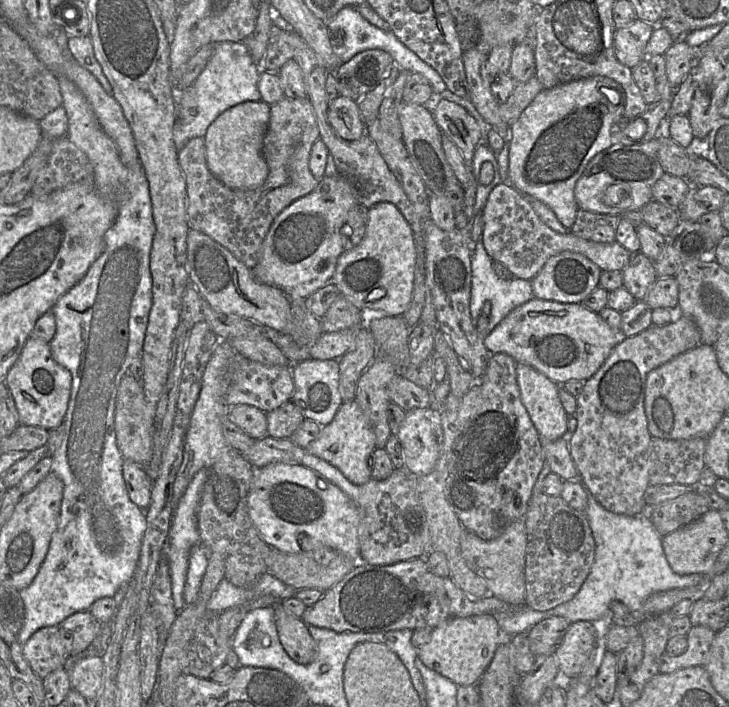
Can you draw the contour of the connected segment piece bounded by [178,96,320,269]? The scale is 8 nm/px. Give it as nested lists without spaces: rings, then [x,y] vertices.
[[[284,96],[281,100],[272,104],[270,108],[270,120],[262,147],[269,173],[264,183],[257,188],[248,190],[231,189],[215,177],[207,166],[204,137],[190,139],[178,152],[178,163],[186,183],[189,228],[201,231],[211,237],[250,269],[257,265],[262,243],[279,213],[295,200],[314,191],[319,183],[319,180],[310,171],[309,166],[311,148],[314,142],[320,138],[316,115],[309,98],[289,98]]]

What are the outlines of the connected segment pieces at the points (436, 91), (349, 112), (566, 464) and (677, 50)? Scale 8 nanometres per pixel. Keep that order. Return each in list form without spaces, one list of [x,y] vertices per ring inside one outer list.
[[[351,6],[342,8],[329,22],[327,22],[327,25],[334,30],[336,53],[342,64],[348,62],[354,55],[363,50],[378,48],[388,52],[392,56],[394,63],[397,64],[401,70],[420,73],[429,81],[433,94],[430,99],[422,105],[432,112],[442,99],[446,99],[464,107],[484,130],[483,141],[481,143],[485,143],[488,146],[485,131],[490,127],[488,127],[481,115],[477,112],[472,102],[469,99],[462,98],[448,90],[440,74],[405,46],[395,36],[392,30],[385,31],[373,25]]]
[[[343,96],[331,99],[327,118],[335,132],[345,140],[354,141],[367,133],[355,100]]]
[[[563,436],[554,441],[543,443],[543,455],[548,461],[552,473],[558,474],[563,480],[577,480],[579,473],[570,454],[568,438]]]
[[[686,42],[672,44],[664,53],[666,78],[675,89],[693,71],[697,62],[697,49]]]

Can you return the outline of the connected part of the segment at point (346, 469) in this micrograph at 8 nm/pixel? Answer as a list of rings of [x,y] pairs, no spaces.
[[[355,400],[343,403],[333,420],[322,427],[319,436],[305,449],[339,469],[352,484],[363,485],[371,479],[368,458],[376,449],[375,436]]]

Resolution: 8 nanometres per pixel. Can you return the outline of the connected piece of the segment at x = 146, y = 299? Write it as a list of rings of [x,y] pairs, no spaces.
[[[57,76],[57,81],[62,95],[62,107],[66,111],[68,119],[68,138],[74,145],[82,150],[88,157],[94,170],[93,184],[98,193],[113,201],[117,206],[117,217],[113,225],[107,230],[104,236],[105,248],[99,258],[90,266],[84,277],[64,295],[60,297],[53,306],[51,312],[55,317],[56,332],[49,342],[53,359],[66,368],[72,376],[71,396],[68,409],[63,421],[64,436],[60,446],[56,449],[52,458],[51,472],[54,473],[64,485],[63,499],[61,504],[60,518],[58,526],[52,535],[46,557],[33,581],[29,586],[20,591],[25,606],[25,621],[22,629],[16,636],[17,641],[23,646],[28,639],[39,629],[44,627],[58,626],[67,617],[79,612],[87,611],[91,605],[103,597],[114,597],[119,587],[123,583],[128,583],[133,579],[135,569],[139,560],[142,538],[146,528],[145,511],[134,504],[128,495],[124,478],[123,463],[124,458],[117,446],[116,433],[114,427],[115,404],[118,387],[123,377],[128,374],[130,365],[137,359],[142,359],[142,349],[148,318],[152,306],[152,276],[150,271],[150,253],[155,235],[156,227],[152,214],[152,202],[149,191],[149,183],[141,161],[136,161],[131,166],[125,166],[120,160],[118,149],[114,141],[101,128],[91,106],[78,87],[65,76]]]

